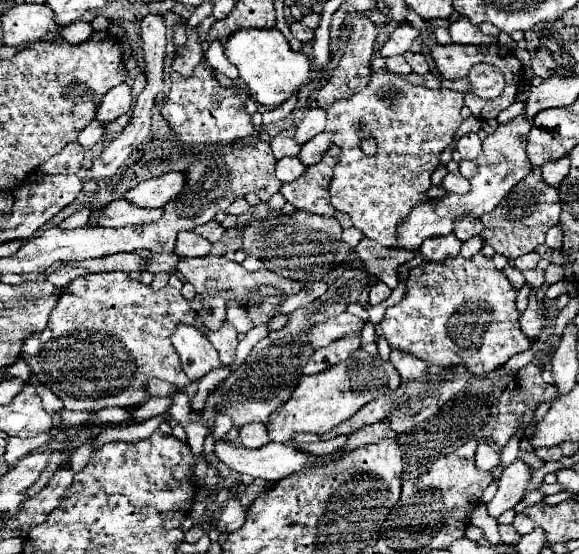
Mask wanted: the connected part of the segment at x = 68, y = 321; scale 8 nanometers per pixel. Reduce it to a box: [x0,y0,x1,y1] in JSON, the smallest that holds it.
[20,272,238,458]

